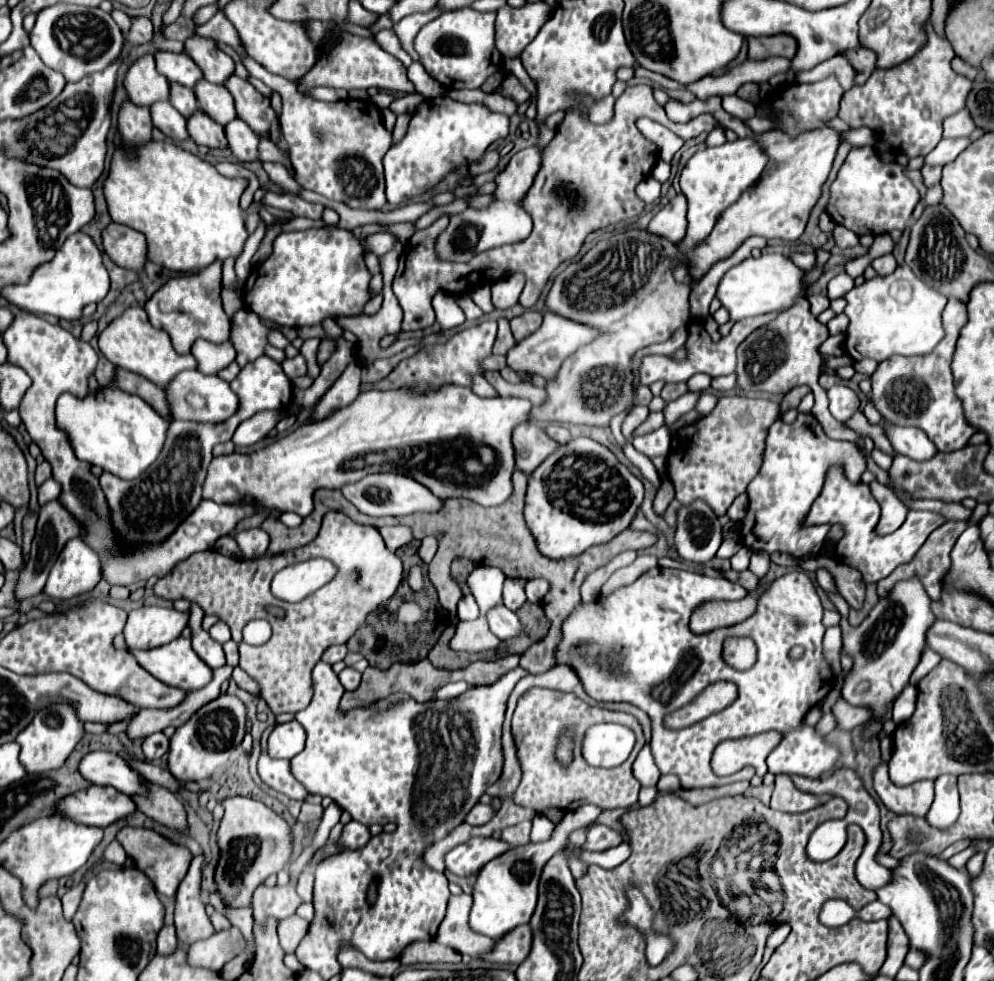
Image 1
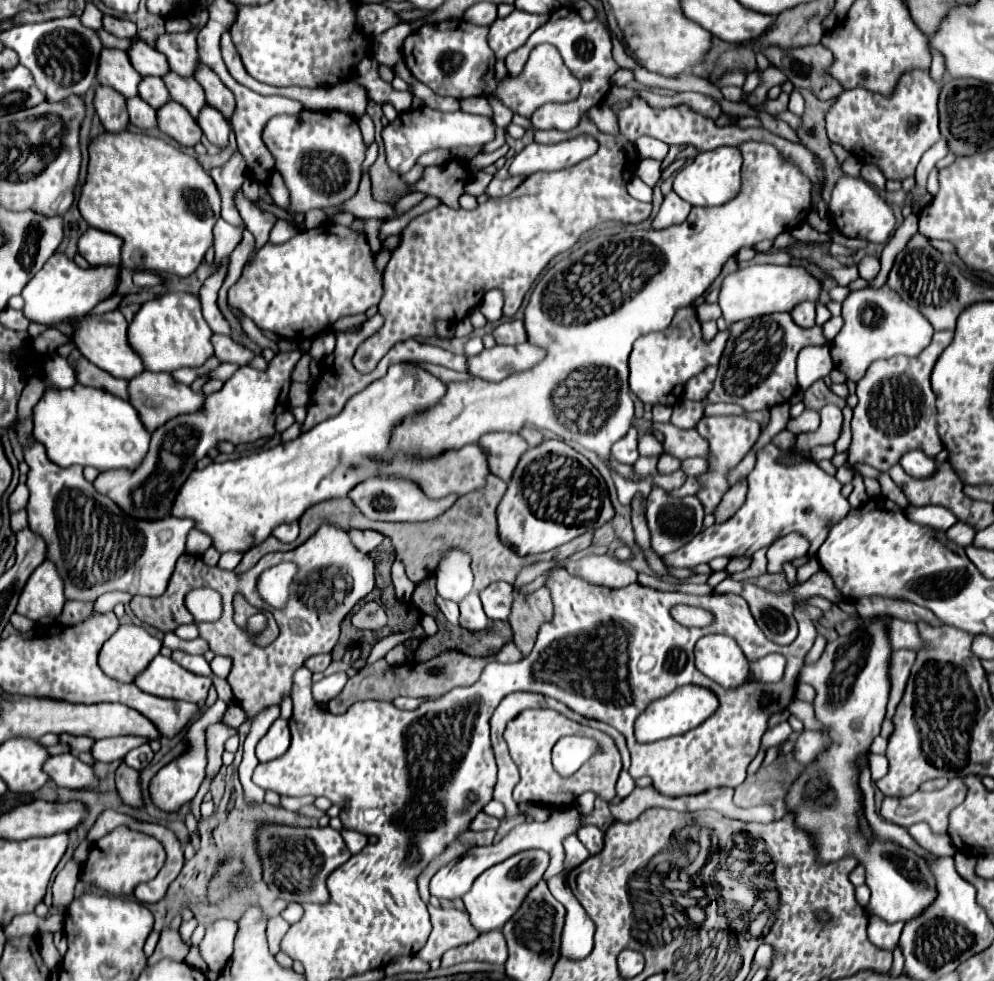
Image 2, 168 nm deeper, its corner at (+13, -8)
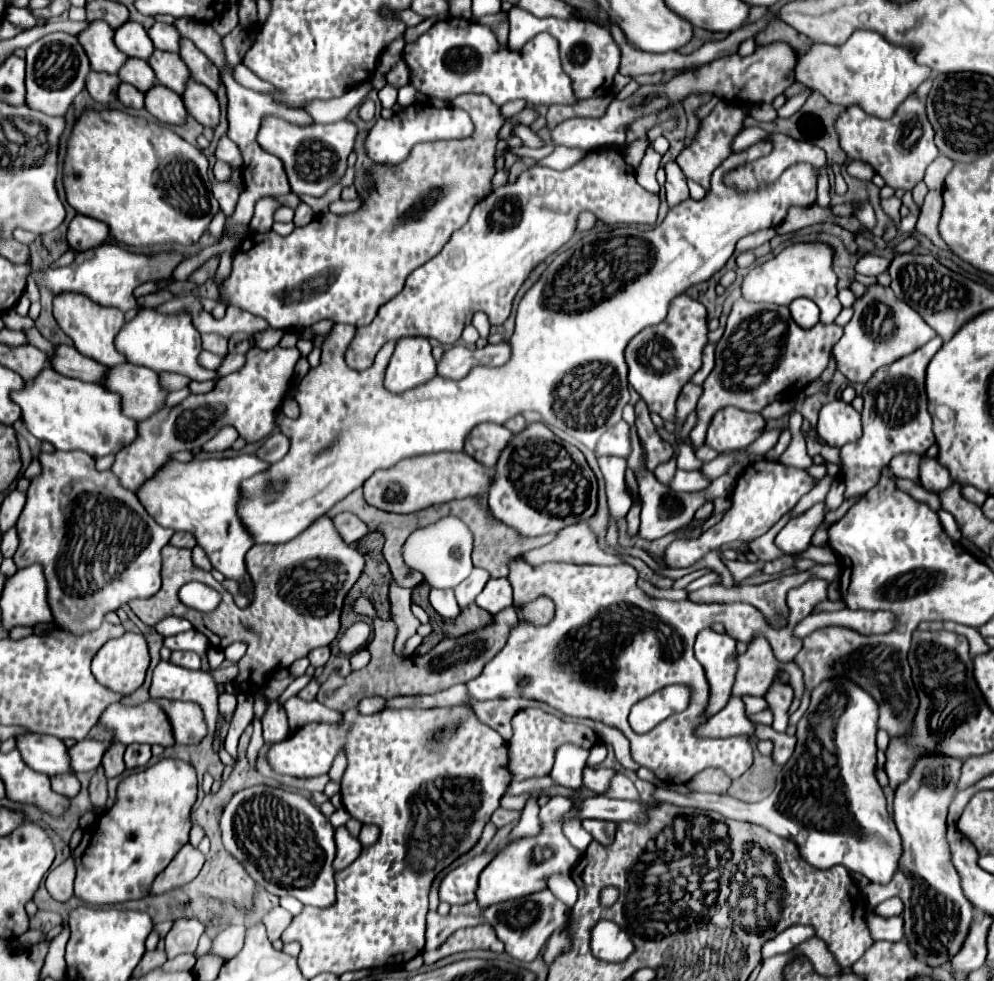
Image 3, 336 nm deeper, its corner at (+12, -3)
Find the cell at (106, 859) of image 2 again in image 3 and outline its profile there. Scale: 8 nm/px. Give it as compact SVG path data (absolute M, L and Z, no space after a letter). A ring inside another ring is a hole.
M159 761L153 767L137 771L123 779L117 789L115 805L95 819L91 827L85 829L79 847L73 851L77 877L75 877L75 897L91 905L123 903L129 899L145 897L145 887L169 865L177 851L189 841L191 821L189 811L197 799L197 777L195 769L185 761Z

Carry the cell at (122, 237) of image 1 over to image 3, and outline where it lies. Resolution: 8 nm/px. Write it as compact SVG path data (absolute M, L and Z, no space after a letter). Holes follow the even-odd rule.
M77 215L69 225L67 239L69 239L71 249L89 251L89 249L109 241L109 227L87 215Z

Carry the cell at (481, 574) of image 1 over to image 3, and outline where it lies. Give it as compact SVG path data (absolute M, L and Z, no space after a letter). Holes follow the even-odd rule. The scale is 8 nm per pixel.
M443 517L441 521L411 533L411 537L403 549L403 559L411 569L421 571L425 581L431 587L455 589L465 577L469 577L469 573L473 569L471 547L473 547L473 535L467 529L467 525L463 521L459 521L457 517Z

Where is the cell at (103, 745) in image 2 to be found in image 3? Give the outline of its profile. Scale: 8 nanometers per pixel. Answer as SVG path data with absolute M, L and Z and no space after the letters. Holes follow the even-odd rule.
M85 739L69 749L73 771L91 771L101 765L101 755L109 749L111 741L97 741L97 739Z

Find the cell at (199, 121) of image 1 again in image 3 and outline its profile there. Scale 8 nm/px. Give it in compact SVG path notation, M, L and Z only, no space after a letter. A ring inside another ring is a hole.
M155 85L145 93L145 109L157 121L167 125L185 125L189 119L189 111L185 109L183 99L163 85Z

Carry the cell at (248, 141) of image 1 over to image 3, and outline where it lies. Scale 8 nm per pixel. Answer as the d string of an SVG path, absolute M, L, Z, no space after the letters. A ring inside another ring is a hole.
M189 79L183 95L185 95L183 97L185 107L189 109L189 115L193 119L197 119L203 127L211 127L211 129L215 129L219 125L219 117L221 117L219 101L209 87Z

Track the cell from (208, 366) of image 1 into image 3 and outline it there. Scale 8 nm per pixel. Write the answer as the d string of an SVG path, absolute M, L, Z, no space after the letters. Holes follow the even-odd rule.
M161 373L161 385L169 391L177 391L177 389L183 389L189 385L189 377L185 375L179 375L179 373Z

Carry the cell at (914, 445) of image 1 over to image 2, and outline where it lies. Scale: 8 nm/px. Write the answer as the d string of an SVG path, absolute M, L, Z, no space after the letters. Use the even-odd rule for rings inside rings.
M912 450L912 452L904 454L904 460L900 460L900 466L914 478L928 478L936 472L934 458L928 458L920 450Z

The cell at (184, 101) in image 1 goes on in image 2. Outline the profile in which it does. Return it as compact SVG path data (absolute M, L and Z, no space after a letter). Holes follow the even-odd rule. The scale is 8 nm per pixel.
M142 76L138 86L138 96L148 102L152 108L160 108L170 100L170 94L164 82L158 76Z

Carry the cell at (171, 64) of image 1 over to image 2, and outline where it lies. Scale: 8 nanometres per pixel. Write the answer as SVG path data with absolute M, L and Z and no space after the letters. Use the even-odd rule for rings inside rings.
M136 38L132 40L128 48L128 58L142 76L164 76L170 70L164 54L148 46L144 40L136 40Z

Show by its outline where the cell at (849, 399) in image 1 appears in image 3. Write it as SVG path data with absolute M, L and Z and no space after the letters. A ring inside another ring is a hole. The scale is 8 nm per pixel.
M835 399L821 407L817 431L827 445L843 447L861 437L861 417L849 403Z

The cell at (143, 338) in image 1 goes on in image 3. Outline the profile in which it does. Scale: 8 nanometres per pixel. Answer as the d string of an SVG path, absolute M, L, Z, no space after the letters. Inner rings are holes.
M63 293L53 299L53 315L55 315L59 327L63 329L63 333L73 339L79 353L83 353L85 357L91 357L97 363L107 365L107 367L125 363L125 357L115 349L115 337L121 331L121 327L125 325L125 317L123 317L121 309L101 307L101 305L93 303L89 297L79 295L79 293Z

